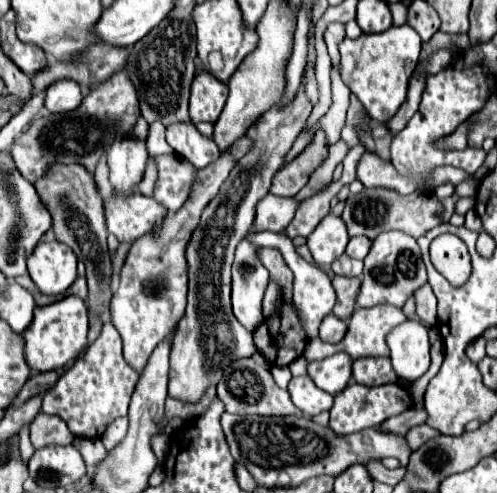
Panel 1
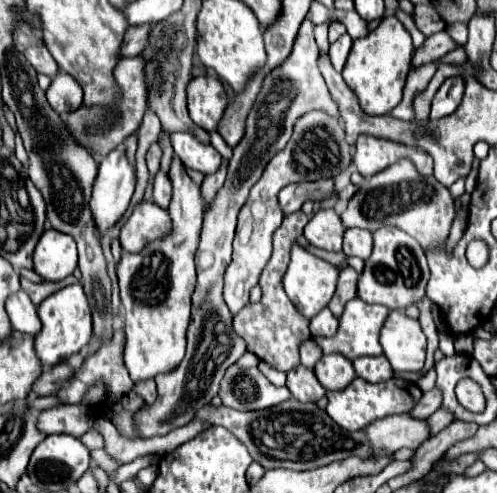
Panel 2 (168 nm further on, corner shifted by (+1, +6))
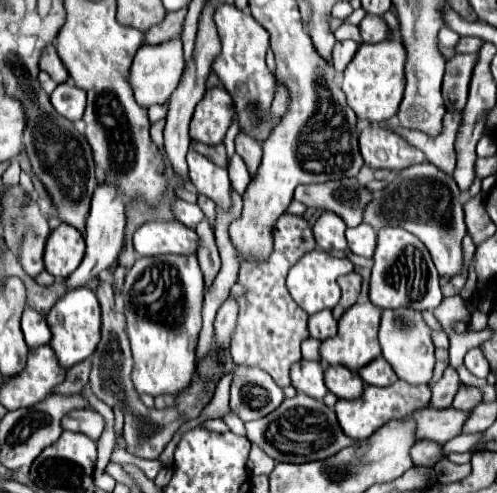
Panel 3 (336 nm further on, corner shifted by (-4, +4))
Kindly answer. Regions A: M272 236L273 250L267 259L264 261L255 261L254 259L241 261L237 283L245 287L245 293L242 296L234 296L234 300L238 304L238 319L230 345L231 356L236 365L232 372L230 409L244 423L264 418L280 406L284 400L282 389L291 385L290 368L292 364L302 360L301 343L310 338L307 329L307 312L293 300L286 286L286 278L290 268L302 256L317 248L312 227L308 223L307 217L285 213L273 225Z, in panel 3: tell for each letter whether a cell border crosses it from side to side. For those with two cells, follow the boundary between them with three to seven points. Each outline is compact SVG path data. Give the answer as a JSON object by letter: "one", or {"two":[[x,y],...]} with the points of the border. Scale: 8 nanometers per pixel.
{"A":{"two":[[236,365],[253,364],[260,367],[281,389]]}}

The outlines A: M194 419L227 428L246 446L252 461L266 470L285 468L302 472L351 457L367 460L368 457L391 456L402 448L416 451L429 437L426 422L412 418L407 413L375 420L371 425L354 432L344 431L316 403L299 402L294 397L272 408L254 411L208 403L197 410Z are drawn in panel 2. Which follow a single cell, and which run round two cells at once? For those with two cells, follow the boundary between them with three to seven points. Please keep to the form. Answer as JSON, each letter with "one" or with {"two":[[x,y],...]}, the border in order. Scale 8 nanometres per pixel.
{"A":"one"}

